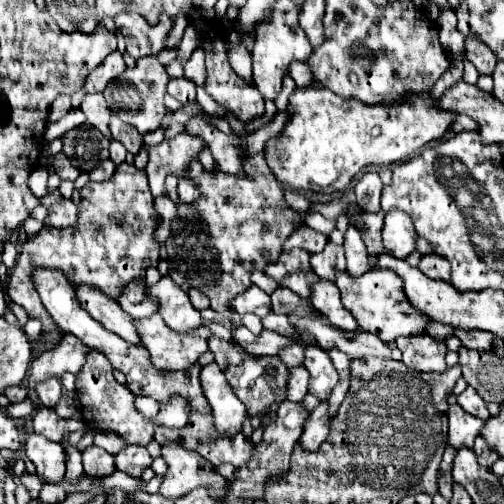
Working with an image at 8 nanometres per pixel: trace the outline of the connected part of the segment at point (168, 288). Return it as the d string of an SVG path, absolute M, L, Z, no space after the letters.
M162 276L160 282L150 286L148 290L160 302L160 314L172 330L188 332L202 326L200 310L192 306L188 294L178 284L174 284L170 276Z

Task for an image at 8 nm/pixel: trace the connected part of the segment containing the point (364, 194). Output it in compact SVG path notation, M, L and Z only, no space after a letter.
M366 172L354 186L356 202L364 212L378 212L380 210L380 192L382 182L376 172Z

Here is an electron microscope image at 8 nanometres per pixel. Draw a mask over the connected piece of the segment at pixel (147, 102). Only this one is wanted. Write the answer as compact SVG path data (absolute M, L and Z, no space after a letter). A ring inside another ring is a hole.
M142 58L136 62L136 66L146 66L146 68L128 70L126 74L132 72L134 80L132 78L120 78L120 80L134 84L134 88L140 94L142 106L138 112L134 112L134 118L130 122L134 122L132 126L136 126L140 134L144 134L148 130L156 130L160 126L158 122L166 114L164 96L170 78L166 74L166 66L162 66L160 62L146 62L146 58Z

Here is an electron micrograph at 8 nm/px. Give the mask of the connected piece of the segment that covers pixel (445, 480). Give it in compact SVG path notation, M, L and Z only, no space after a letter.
M446 446L444 456L442 456L442 464L440 464L440 474L438 474L438 486L440 486L438 490L446 500L452 498L452 484L454 484L454 480L452 480L452 458L454 456L456 456L456 448Z

